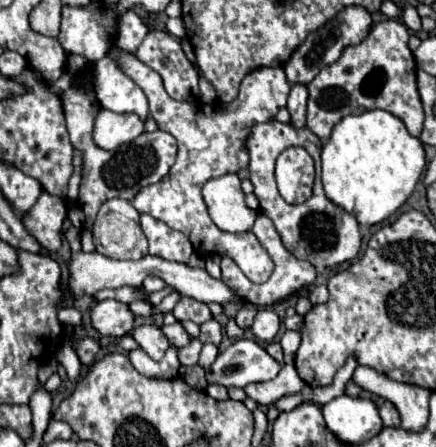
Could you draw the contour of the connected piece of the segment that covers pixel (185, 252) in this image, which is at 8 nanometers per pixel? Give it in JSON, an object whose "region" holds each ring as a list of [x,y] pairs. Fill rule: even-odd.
{"region":[[[142,214],[140,224],[142,224],[142,230],[144,230],[146,238],[148,238],[150,254],[160,256],[164,260],[188,262],[194,248],[192,248],[190,240],[182,232],[172,230],[170,226],[166,226],[164,222],[156,220],[150,214]]]}

